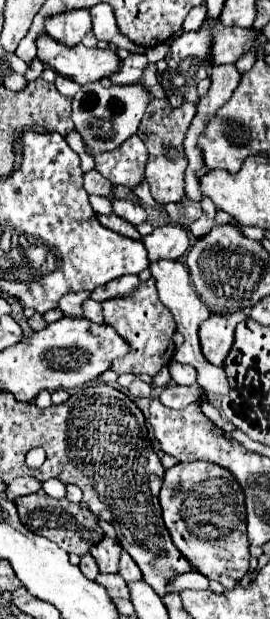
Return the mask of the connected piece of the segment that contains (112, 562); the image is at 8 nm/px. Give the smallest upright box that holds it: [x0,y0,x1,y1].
[91,537,121,573]

